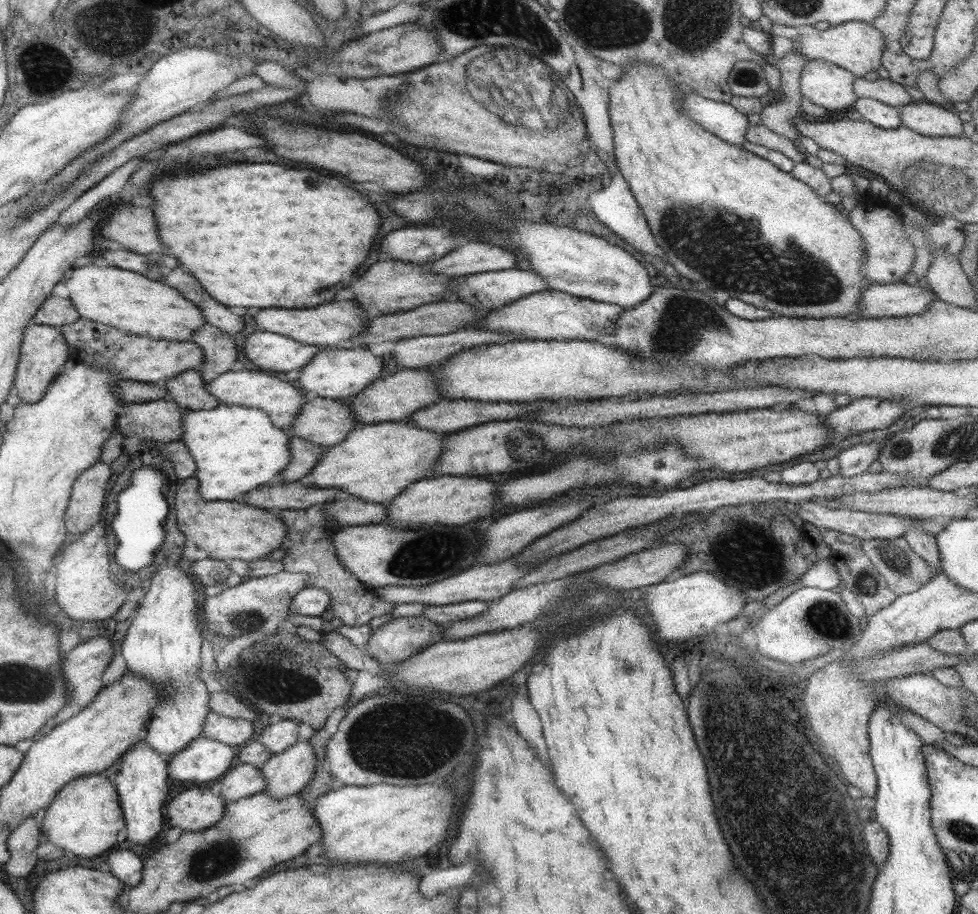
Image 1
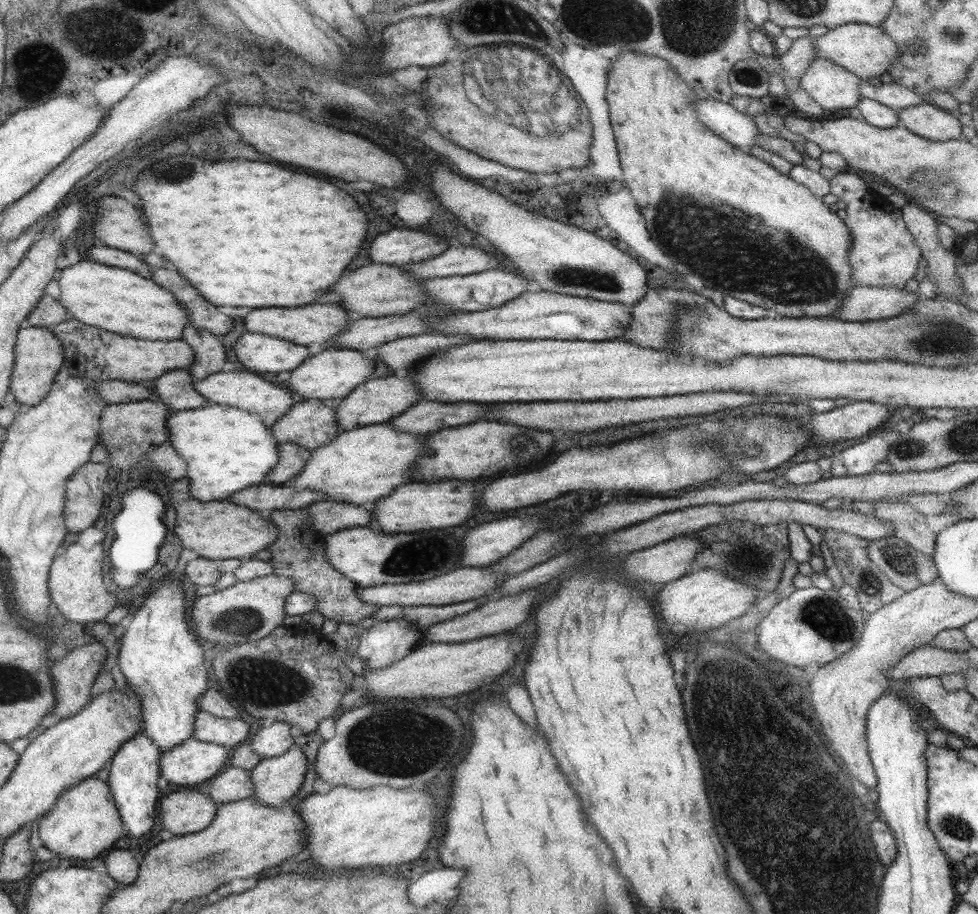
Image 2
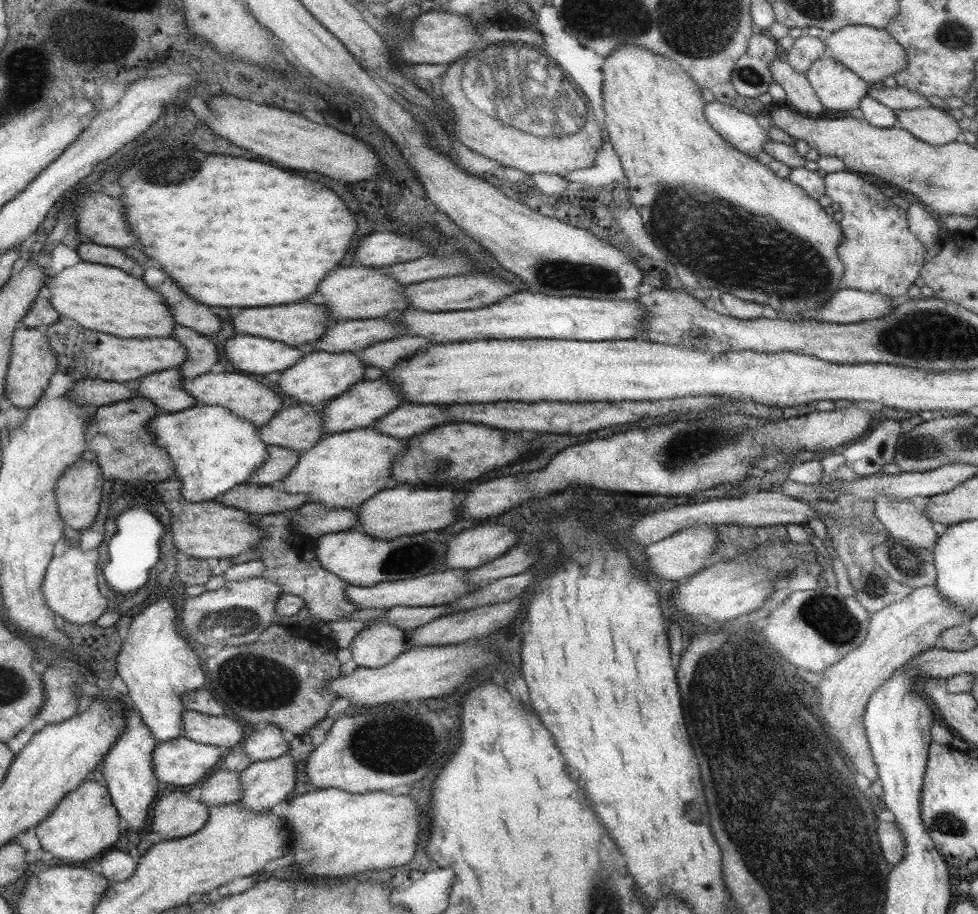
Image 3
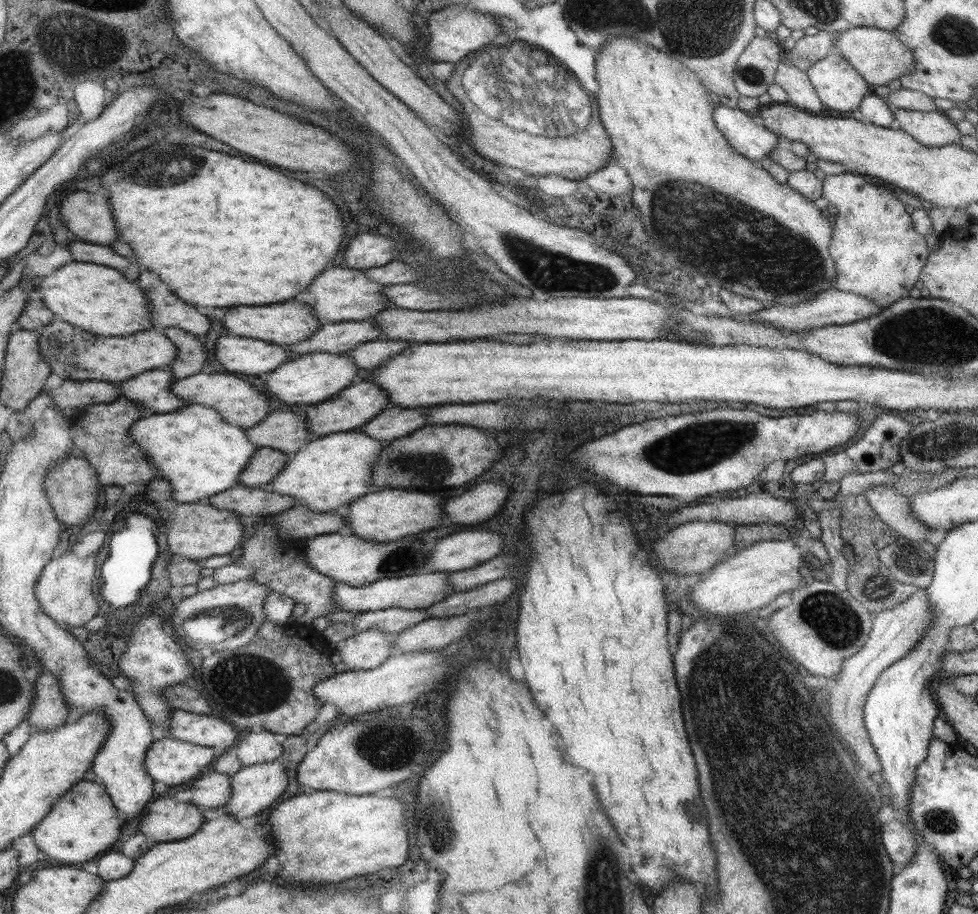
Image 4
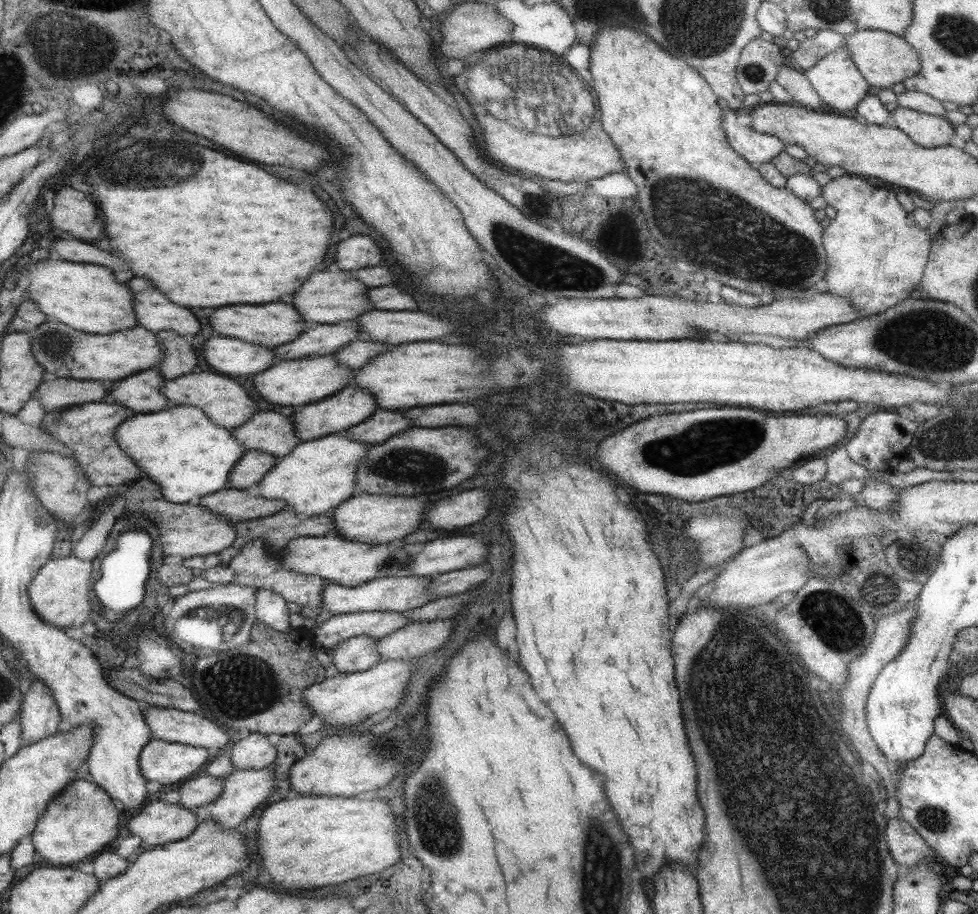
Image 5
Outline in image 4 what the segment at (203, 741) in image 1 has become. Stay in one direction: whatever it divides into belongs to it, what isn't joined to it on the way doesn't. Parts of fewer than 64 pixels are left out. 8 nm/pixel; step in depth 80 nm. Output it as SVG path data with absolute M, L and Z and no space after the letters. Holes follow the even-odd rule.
M159 736L147 748L143 766L154 782L180 786L198 778L201 770L213 762L213 756L213 747Z

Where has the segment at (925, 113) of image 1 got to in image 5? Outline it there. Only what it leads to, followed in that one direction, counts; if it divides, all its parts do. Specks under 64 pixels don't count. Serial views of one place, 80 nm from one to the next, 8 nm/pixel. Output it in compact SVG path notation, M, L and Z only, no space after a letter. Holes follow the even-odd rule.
M897 105L892 109L895 128L922 148L948 146L955 136L954 126L944 117L933 116Z

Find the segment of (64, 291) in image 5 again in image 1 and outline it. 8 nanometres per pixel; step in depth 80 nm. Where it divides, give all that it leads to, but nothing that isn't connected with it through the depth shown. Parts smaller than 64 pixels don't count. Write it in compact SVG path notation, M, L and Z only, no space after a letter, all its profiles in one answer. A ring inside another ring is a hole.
M86 264L73 267L63 284L69 292L68 299L81 318L129 334L183 342L189 341L193 330L203 324L201 312L183 296L179 296L177 290L171 290L169 286L163 286L129 270Z

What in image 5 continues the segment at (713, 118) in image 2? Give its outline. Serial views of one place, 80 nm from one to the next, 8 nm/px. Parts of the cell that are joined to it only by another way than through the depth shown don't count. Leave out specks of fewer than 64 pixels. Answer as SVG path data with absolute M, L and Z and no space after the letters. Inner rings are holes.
M725 109L721 123L729 147L739 154L750 166L757 168L763 162L770 162L777 154L784 151L783 144L769 134L759 134L750 127L737 125L737 110Z

